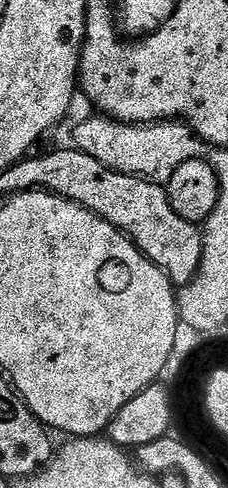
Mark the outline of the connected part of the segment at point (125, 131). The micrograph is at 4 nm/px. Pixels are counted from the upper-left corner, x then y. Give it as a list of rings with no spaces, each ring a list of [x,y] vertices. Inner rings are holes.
[[[94,115],[75,129],[74,148],[97,159],[115,173],[144,177],[147,181],[165,185],[172,171],[181,164],[196,160],[202,153],[203,143],[182,123],[156,123],[154,125],[124,125],[109,117]]]

